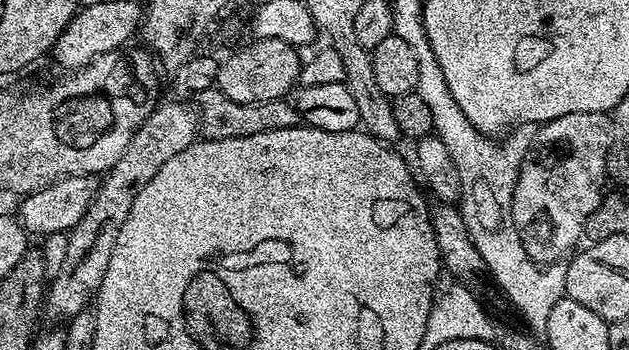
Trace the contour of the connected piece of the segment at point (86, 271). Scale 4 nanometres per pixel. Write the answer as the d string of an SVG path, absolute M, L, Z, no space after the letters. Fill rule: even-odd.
M164 103L153 108L153 112L143 121L143 125L139 125L135 137L131 137L127 149L123 149L123 157L115 161L110 171L104 172L103 182L98 186L97 196L91 201L87 213L83 213L79 225L75 225L73 230L68 232L67 254L63 257L63 265L59 265L59 273L51 277L43 300L43 311L46 316L54 315L57 319L68 321L94 302L99 285L103 281L103 273L107 273L107 261L111 261L111 249L115 249L119 229L123 229L123 221L127 221L127 213L131 213L131 205L135 197L139 197L139 189L143 189L143 185L147 185L147 181L151 181L151 177L155 177L155 173L159 173L159 169L167 165L167 161L175 157L175 153L183 153L183 149L197 142L199 124L196 110L190 104L188 107L185 103Z

